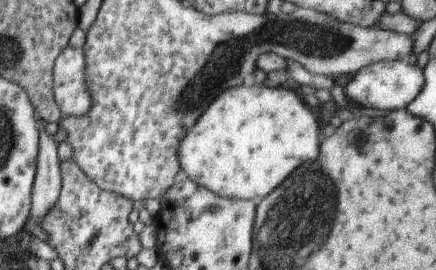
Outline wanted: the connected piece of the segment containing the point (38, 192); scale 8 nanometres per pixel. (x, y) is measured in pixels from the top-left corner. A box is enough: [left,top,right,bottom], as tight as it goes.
[30,119,62,224]

